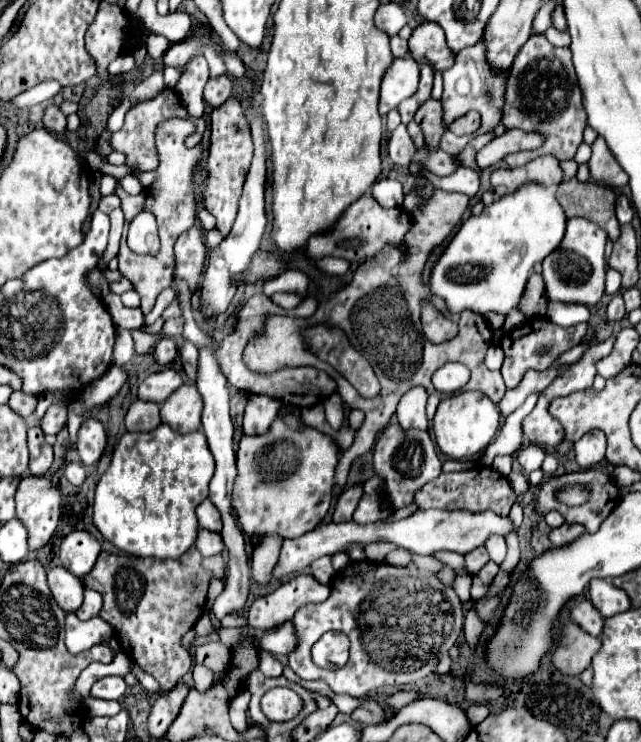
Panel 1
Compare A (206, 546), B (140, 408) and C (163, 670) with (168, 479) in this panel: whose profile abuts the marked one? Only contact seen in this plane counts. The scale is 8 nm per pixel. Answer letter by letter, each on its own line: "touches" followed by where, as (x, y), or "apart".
A: touches (196, 537)
B: touches (146, 431)
C: touches (156, 557)

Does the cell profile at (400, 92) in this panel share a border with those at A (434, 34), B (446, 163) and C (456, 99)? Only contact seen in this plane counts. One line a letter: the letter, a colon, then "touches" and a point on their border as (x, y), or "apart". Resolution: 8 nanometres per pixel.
A: touches (414, 59)
B: apart
C: apart

